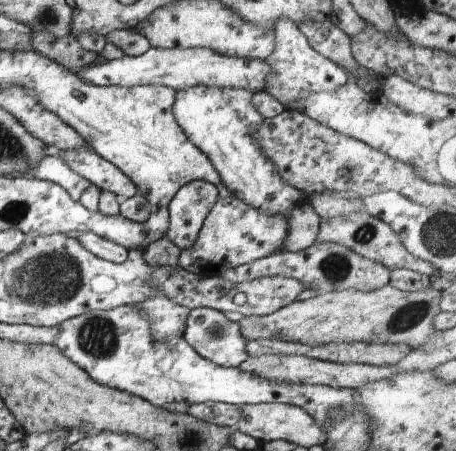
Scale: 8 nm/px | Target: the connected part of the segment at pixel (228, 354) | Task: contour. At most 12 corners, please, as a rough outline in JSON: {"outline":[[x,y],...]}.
{"outline":[[192,309],[181,339],[205,359],[239,367],[250,358],[238,317]]}

